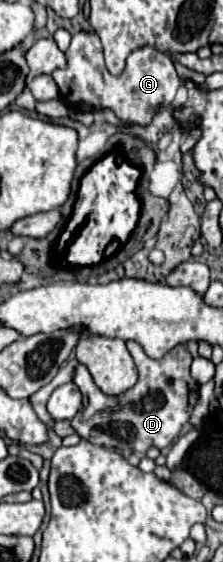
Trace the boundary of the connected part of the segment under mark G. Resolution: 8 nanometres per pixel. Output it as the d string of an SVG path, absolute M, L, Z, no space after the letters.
M80 32L72 36L66 58L68 66L64 70L52 72L52 78L60 90L60 98L66 100L70 108L84 112L100 112L102 108L110 108L122 122L148 124L160 106L174 102L176 90L182 84L172 58L150 46L134 50L126 60L124 72L120 76L112 76L104 64L100 38L94 32Z

